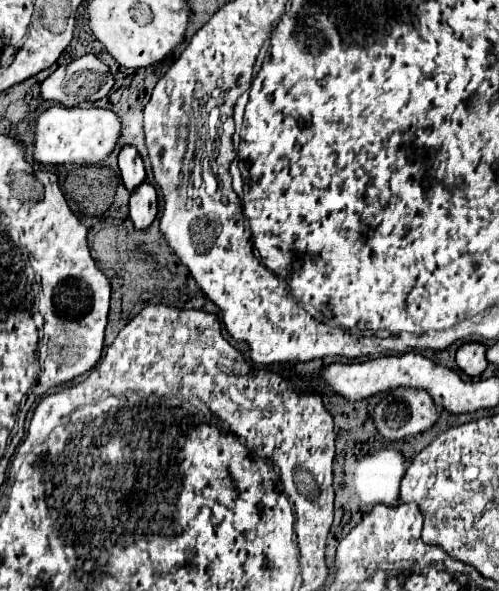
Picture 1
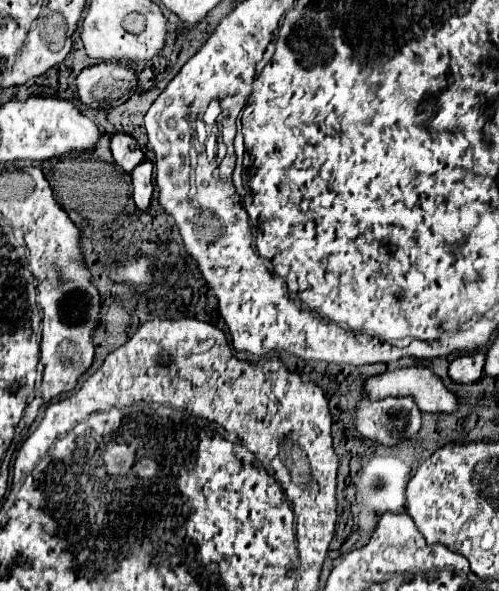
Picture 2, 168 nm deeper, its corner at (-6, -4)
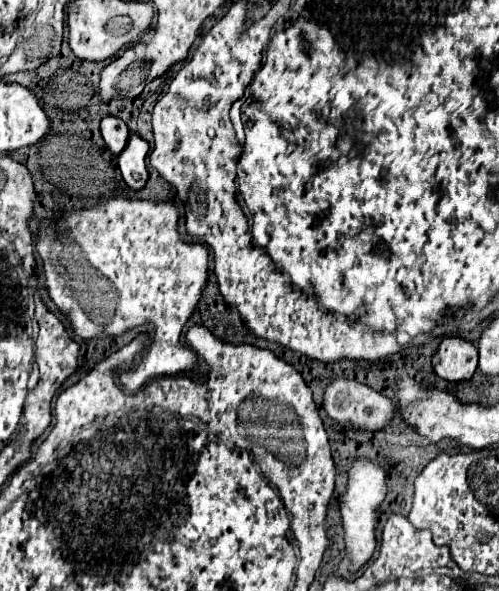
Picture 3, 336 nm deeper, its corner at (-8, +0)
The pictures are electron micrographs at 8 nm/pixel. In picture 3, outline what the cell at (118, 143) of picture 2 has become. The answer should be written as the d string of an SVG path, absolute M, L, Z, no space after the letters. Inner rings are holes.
M107 115L107 117L101 119L101 135L103 135L109 151L113 155L119 155L121 149L123 149L123 145L127 145L129 129L127 129L127 125L125 125L123 119Z

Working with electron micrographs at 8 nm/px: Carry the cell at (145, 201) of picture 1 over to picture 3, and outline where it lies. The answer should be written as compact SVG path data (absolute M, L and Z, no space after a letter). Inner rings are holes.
M129 133L127 145L119 155L119 169L121 169L125 183L133 191L143 189L147 183L147 177L149 177L147 167L145 167L147 153L149 153L147 141L143 137L139 137L137 133Z

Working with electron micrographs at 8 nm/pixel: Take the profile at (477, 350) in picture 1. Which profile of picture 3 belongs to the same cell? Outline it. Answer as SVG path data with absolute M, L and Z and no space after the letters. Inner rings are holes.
M447 337L439 343L431 365L435 375L445 381L467 381L477 369L477 349L461 337Z

